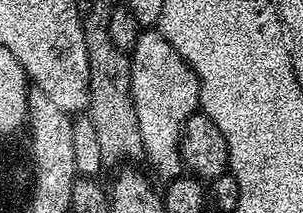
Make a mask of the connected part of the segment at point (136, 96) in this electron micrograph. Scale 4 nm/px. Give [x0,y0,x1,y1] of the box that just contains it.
[129,29,200,181]

